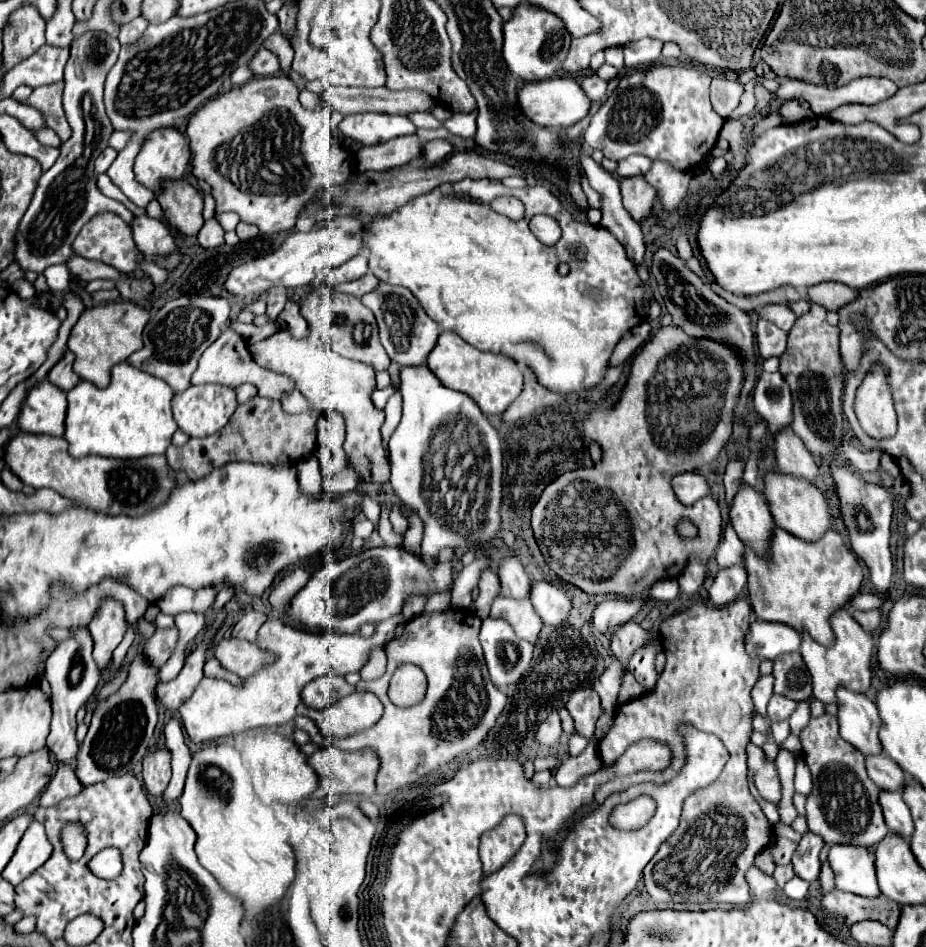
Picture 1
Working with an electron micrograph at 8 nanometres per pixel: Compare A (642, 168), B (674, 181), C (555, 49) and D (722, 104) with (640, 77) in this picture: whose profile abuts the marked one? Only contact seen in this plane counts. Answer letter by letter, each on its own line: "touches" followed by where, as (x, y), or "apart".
A: touches (637, 153)
B: touches (672, 166)
C: apart
D: touches (711, 102)

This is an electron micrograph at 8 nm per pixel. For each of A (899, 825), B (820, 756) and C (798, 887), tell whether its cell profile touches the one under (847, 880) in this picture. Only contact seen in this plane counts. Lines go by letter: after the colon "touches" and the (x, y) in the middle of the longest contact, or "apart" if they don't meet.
A: apart
B: touches (854, 844)
C: apart

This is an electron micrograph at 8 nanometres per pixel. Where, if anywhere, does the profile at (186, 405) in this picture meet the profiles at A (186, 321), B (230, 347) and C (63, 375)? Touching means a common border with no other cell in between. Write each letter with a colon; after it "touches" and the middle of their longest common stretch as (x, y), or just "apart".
A: touches (182, 390)
B: touches (214, 383)
C: apart

